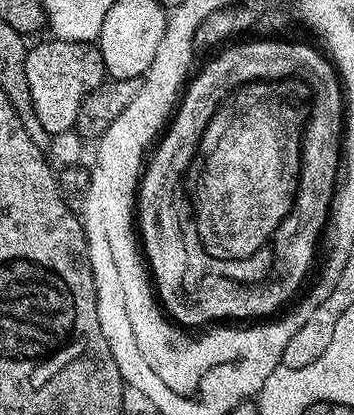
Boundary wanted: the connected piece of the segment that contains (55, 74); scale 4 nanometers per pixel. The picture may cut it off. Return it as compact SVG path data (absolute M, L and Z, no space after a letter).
M49 37L46 43L37 43L34 47L32 44L25 52L25 68L35 117L39 117L39 125L43 125L51 137L76 128L83 101L107 79L100 46L56 37Z

